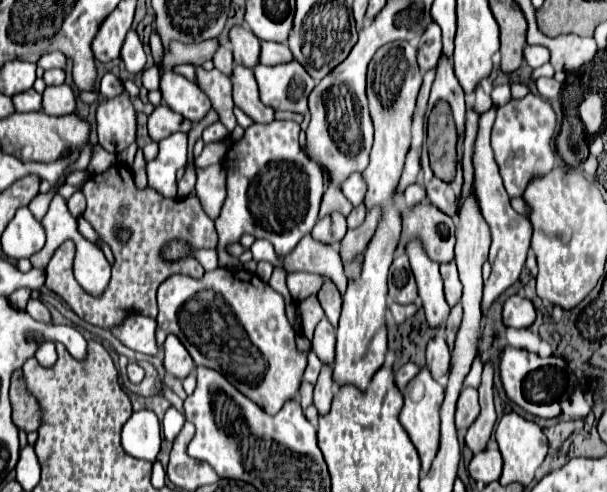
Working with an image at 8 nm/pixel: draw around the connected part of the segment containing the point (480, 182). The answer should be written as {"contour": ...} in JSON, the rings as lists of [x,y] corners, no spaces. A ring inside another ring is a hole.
{"contour":[[[493,105],[492,110],[488,110],[486,114],[480,116],[478,120],[478,134],[476,134],[476,142],[474,142],[474,156],[472,156],[472,166],[474,166],[474,196],[478,200],[478,208],[490,228],[490,236],[492,236],[492,244],[490,244],[490,266],[492,266],[492,274],[490,280],[484,286],[484,306],[488,308],[506,288],[510,288],[518,278],[520,272],[524,268],[526,262],[526,254],[530,248],[530,238],[532,238],[532,224],[528,218],[520,216],[514,212],[514,208],[510,206],[510,198],[506,196],[502,178],[498,174],[498,166],[494,162],[492,156],[492,148],[490,148],[490,132],[496,118],[497,106]]]}

